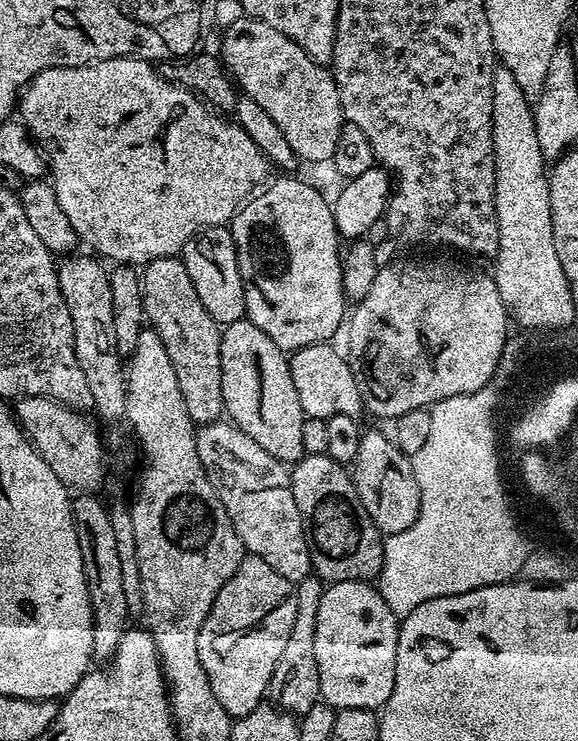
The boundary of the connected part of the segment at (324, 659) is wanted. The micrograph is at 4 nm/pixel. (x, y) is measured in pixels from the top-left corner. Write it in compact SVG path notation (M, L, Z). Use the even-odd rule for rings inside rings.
M338 580L325 587L318 602L318 622L314 630L314 658L318 658L320 698L331 708L383 709L394 690L400 620L386 606L379 587L366 580Z

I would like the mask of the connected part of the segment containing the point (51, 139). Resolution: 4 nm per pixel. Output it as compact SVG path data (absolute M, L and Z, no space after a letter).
M135 56L99 60L96 64L83 64L81 68L42 70L23 89L18 100L18 116L29 135L46 153L46 160L50 165L50 183L57 194L63 213L70 218L70 225L79 239L84 244L88 243L93 248L89 248L93 253L99 254L105 261L114 260L117 265L145 266L154 259L166 259L183 253L184 244L191 236L195 236L202 228L227 225L245 201L269 179L270 163L267 157L240 124L213 110L188 88L183 88L180 84L171 84L149 61L138 60Z

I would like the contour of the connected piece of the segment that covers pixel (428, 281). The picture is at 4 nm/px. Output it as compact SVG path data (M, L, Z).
M399 260L381 267L378 278L374 278L374 286L370 286L370 294L359 300L353 307L356 308L353 312L351 309L350 319L346 324L346 328L349 328L346 352L350 357L352 371L355 372L363 391L367 411L369 413L372 411L376 416L390 416L390 418L400 417L415 408L428 408L445 396L470 394L492 383L498 360L502 357L503 343L510 333L508 307L502 302L502 294L498 294L498 286L489 273L487 276L484 272L471 272L468 268L459 268L456 264L443 264L440 260Z

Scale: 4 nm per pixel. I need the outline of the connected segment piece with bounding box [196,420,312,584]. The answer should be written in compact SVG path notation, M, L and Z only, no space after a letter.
M219 420L201 425L196 432L196 449L199 461L210 478L211 485L226 507L230 522L243 542L245 551L262 557L270 566L292 583L300 583L311 575L312 550L306 525L292 490L291 473L287 465L262 449L249 435L228 420Z

